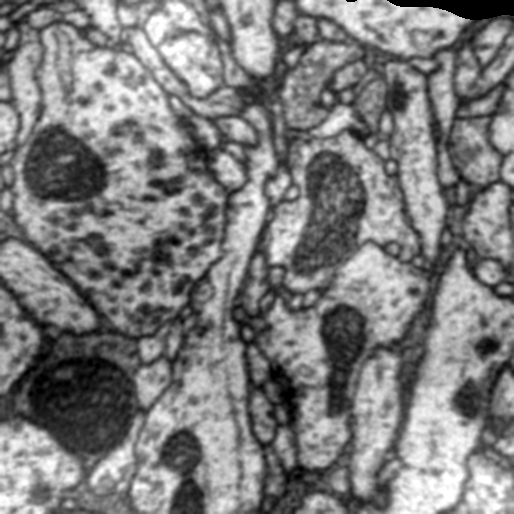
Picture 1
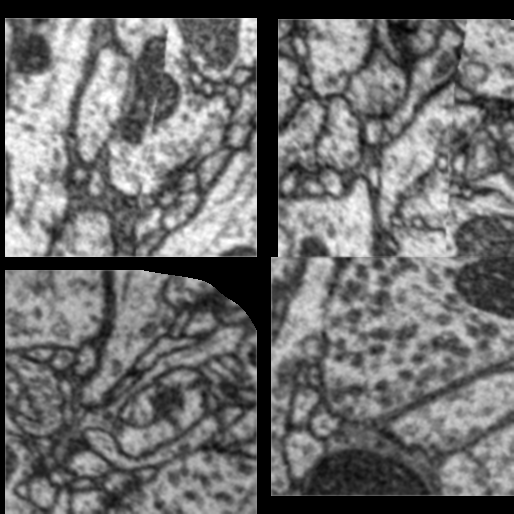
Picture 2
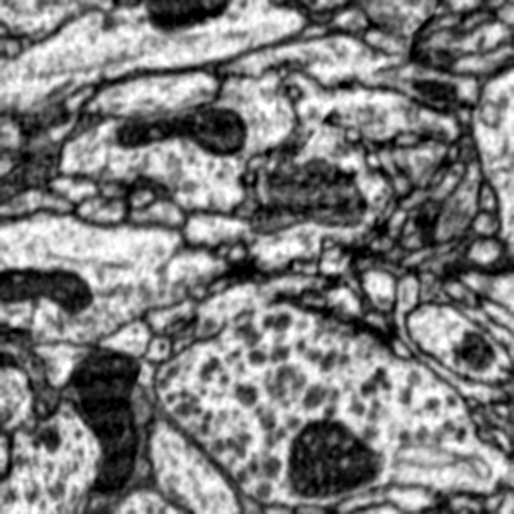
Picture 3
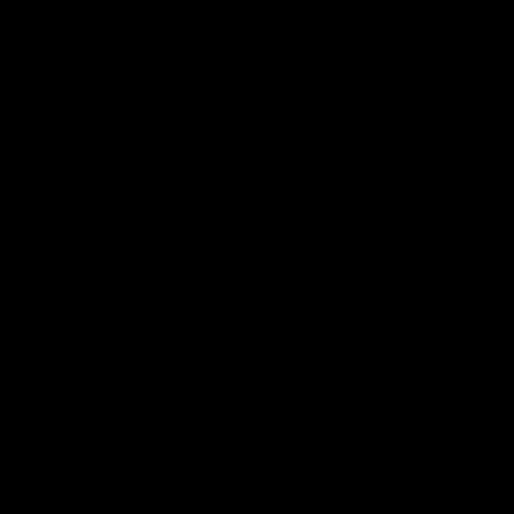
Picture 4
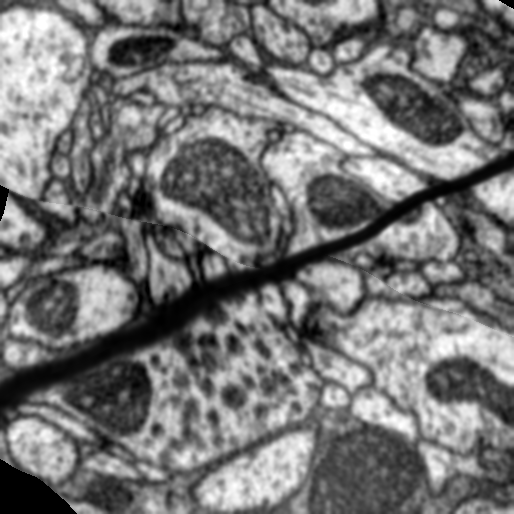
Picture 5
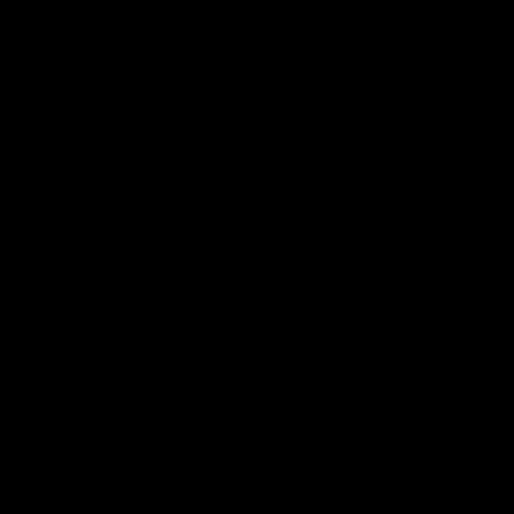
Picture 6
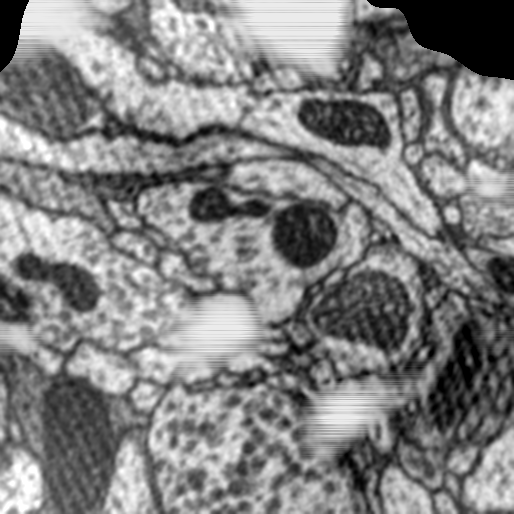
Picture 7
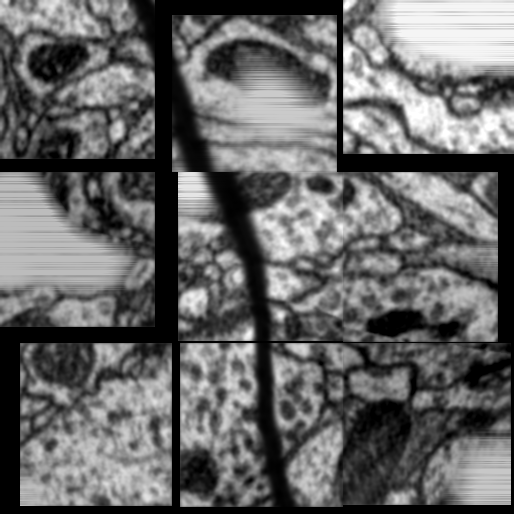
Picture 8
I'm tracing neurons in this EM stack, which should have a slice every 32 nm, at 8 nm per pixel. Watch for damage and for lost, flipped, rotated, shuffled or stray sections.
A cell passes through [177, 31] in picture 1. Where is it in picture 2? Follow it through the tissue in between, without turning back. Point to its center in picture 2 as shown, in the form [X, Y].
[146, 422]

